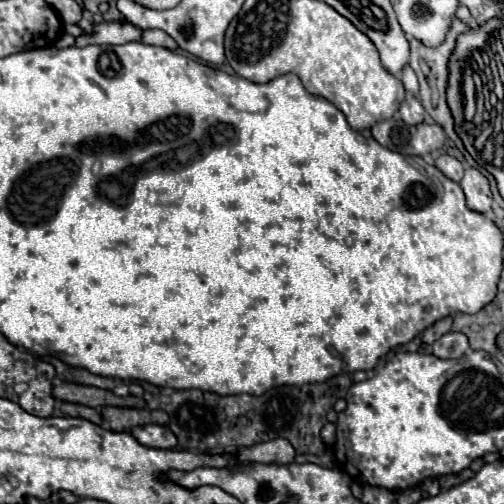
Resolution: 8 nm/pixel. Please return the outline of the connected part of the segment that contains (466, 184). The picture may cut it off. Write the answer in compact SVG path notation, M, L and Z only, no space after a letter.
M468 169L460 181L460 187L462 187L462 191L466 195L466 203L472 211L478 211L484 215L490 213L490 205L492 205L490 183L478 169Z

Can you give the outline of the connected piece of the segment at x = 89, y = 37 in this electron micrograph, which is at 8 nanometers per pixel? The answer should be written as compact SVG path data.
M102 21L94 23L92 33L84 33L76 37L76 45L118 45L118 43L128 43L128 41L140 41L142 29L134 27L128 21Z

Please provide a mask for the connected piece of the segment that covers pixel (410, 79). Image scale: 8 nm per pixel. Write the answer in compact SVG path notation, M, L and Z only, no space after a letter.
M410 67L404 69L404 73L400 73L400 81L404 83L404 87L406 87L408 93L418 95L418 79L416 79L416 75L414 75L414 71Z

